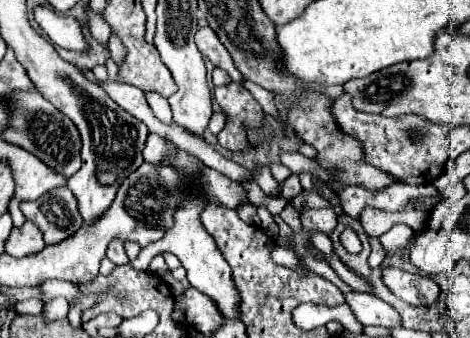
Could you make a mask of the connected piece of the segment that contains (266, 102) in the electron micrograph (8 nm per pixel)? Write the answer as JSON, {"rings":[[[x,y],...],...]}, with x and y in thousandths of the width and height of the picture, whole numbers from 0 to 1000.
{"rings":[[[519,237],[513,251],[538,281],[545,299],[557,314],[564,334],[581,343],[587,355],[598,358],[581,299],[583,284],[577,272],[530,237]]]}

